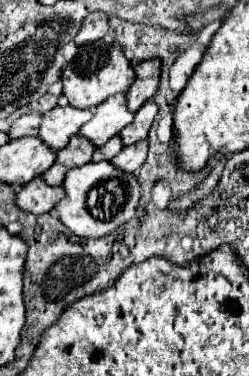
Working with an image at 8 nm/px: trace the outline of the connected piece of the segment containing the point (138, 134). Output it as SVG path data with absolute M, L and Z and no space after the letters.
M154 101L144 103L144 105L140 107L140 111L136 113L134 121L132 121L128 127L122 129L122 133L120 133L122 143L124 143L124 145L132 145L132 143L136 143L136 141L140 141L140 139L146 139L150 127L152 127L152 121L154 121L154 117L156 117L156 113L158 113L158 105L156 105Z

